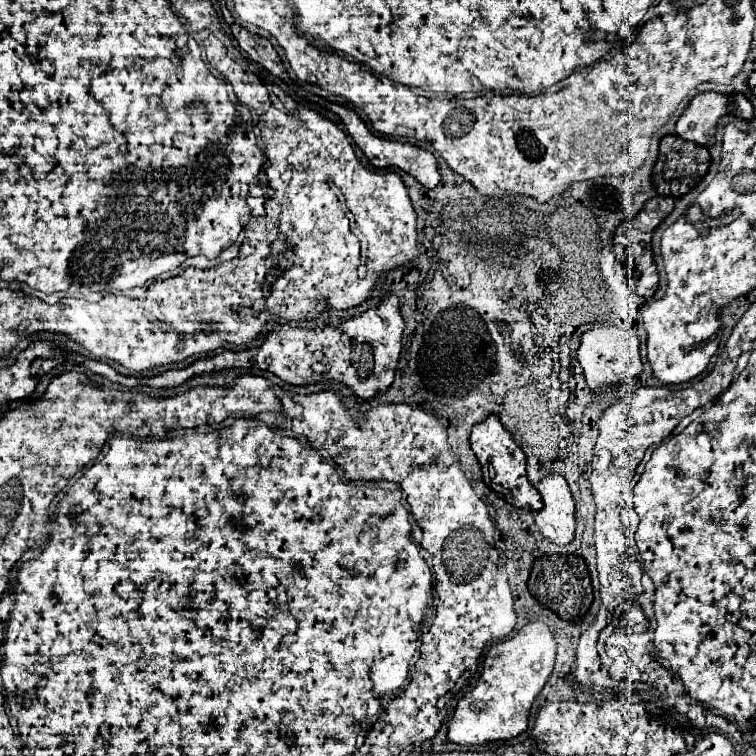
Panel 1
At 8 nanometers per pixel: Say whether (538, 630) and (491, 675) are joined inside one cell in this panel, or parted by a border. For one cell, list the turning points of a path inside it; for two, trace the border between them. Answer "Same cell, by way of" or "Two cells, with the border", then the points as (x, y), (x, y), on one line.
Same cell, by way of (499, 667)

